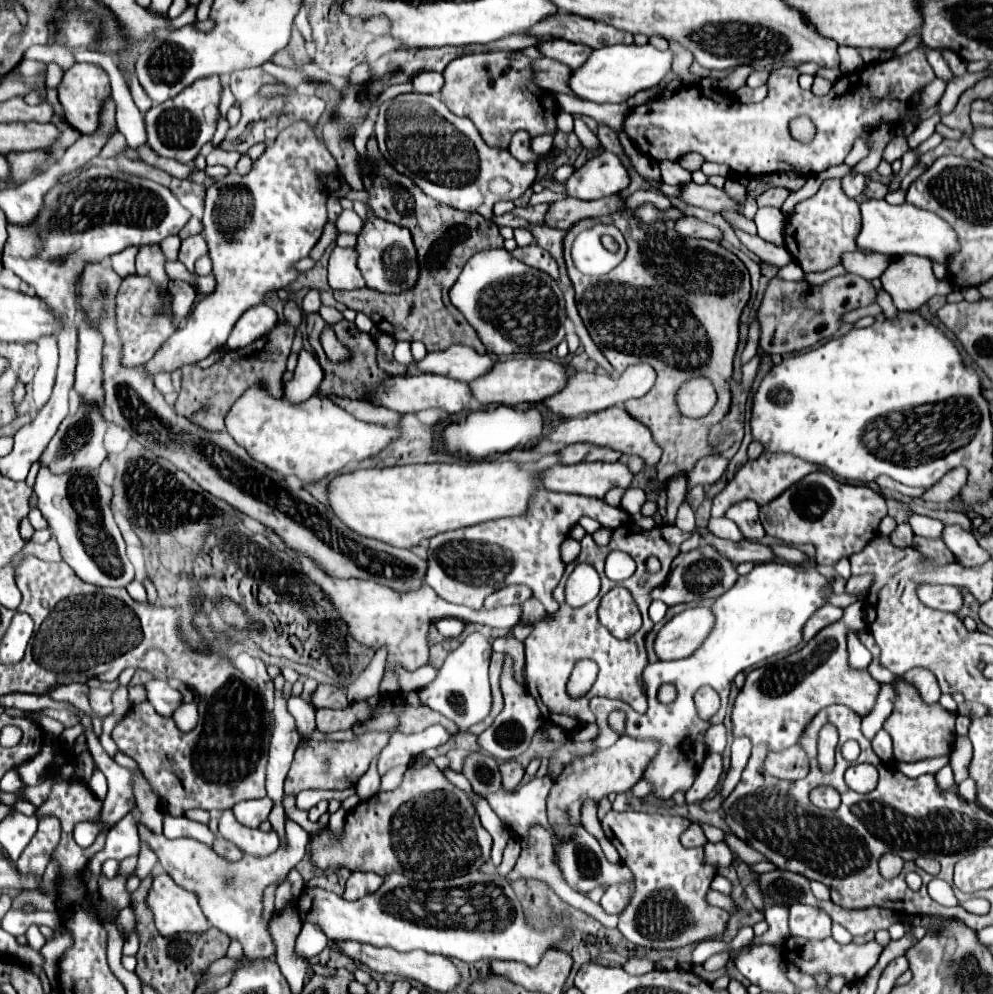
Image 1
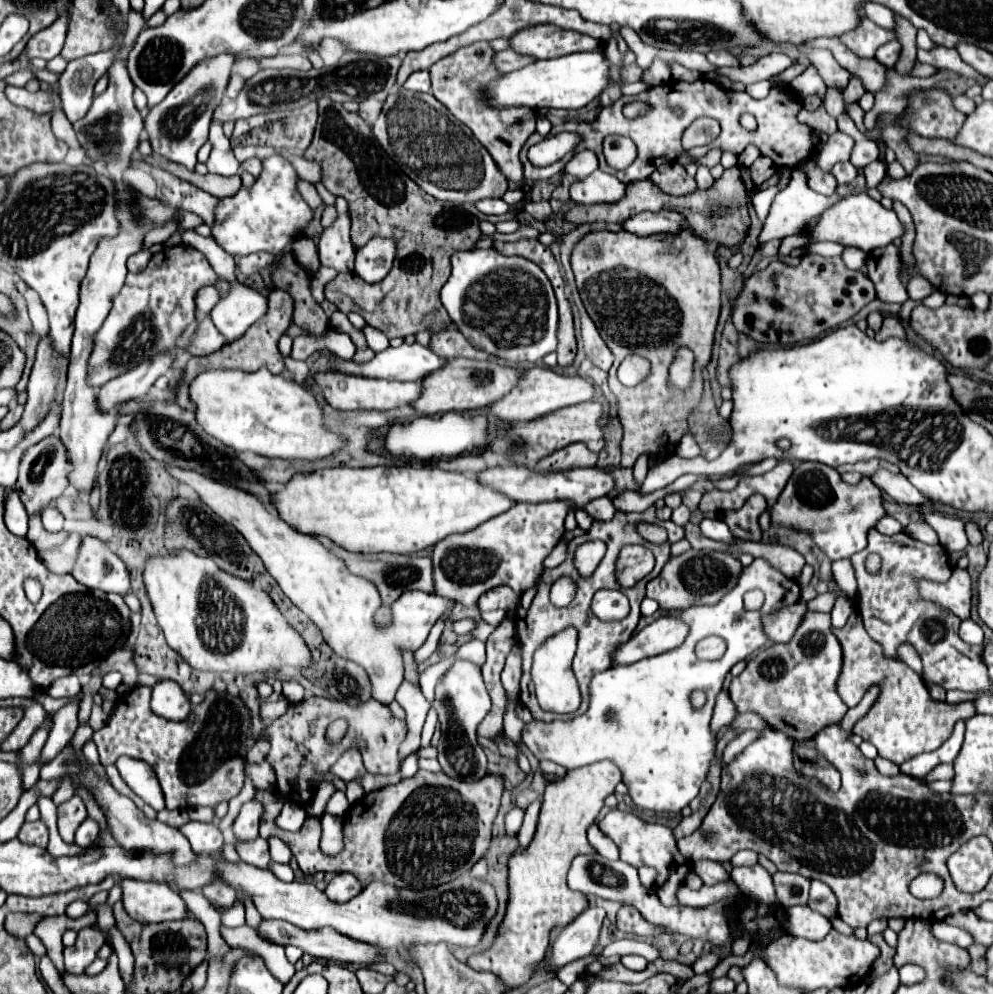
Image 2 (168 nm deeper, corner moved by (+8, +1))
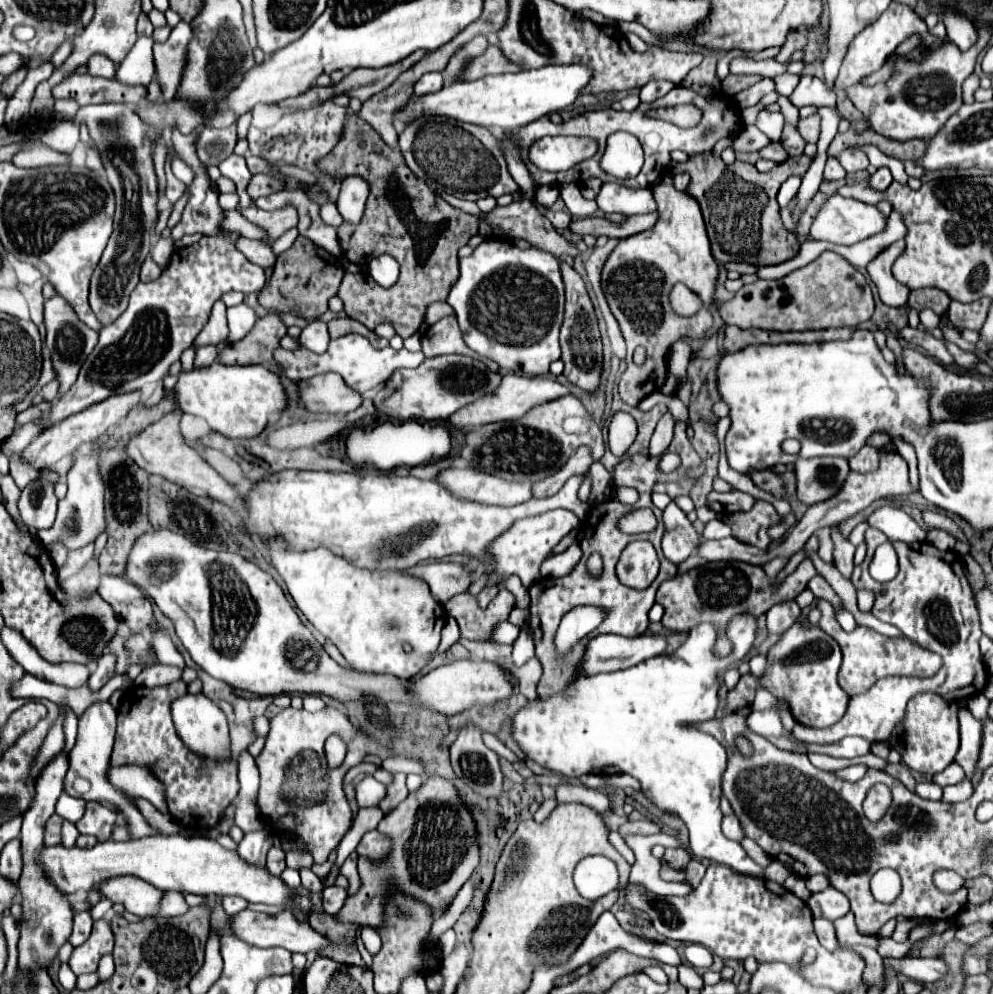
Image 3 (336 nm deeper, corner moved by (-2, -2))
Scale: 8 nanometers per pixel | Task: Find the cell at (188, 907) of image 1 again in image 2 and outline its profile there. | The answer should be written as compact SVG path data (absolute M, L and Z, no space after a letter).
M125 879L123 885L123 905L125 911L141 923L163 923L187 919L185 901L171 891L167 883L157 881L137 881Z

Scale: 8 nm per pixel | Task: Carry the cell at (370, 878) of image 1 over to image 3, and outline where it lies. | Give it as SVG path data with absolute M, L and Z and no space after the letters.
M329 886L323 890L323 910L327 914L337 914L347 900L347 890L339 886Z

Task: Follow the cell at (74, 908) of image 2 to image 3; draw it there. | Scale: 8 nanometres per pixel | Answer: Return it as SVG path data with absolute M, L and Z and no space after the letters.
M77 912L75 918L73 918L73 934L71 934L69 942L71 942L73 946L81 946L81 944L89 938L92 927L93 920L91 920L89 912Z

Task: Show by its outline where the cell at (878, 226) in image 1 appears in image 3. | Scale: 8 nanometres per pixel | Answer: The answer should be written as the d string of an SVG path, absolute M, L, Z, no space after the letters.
M833 194L823 202L821 210L813 220L813 238L833 242L833 244L855 244L875 232L881 232L883 228L885 228L885 216L875 206Z

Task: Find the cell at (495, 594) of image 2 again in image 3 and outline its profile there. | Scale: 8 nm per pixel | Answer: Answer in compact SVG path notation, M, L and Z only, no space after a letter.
M505 588L499 590L499 594L485 610L479 608L475 596L471 596L469 592L453 596L445 604L447 614L457 620L461 628L461 636L477 642L491 642L491 634L495 626L507 620L513 608L515 608L515 596Z

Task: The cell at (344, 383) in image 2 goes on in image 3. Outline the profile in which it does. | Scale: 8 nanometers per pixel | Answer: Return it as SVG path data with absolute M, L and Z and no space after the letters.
M327 372L309 380L299 380L299 404L317 414L347 414L361 404L361 394L353 392L337 374Z

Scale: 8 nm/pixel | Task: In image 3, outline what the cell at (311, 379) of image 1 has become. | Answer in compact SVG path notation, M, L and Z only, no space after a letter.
M313 320L309 322L299 336L299 344L303 344L305 348L313 350L313 352L325 352L329 346L329 332L327 332L327 324L323 320Z

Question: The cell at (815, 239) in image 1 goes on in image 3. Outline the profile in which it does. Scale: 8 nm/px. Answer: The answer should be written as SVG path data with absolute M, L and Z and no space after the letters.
M829 158L827 160L827 164L825 164L825 178L827 180L841 180L841 178L845 178L845 170L839 164L837 158Z

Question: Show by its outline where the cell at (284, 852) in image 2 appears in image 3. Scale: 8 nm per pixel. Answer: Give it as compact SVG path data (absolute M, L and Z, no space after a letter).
M301 870L301 884L307 892L321 892L323 890L319 876L315 876L311 870Z

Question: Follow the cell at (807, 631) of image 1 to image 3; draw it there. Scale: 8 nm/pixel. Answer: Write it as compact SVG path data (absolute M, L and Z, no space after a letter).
M795 600L783 602L783 604L775 604L769 612L767 612L767 630L771 634L783 634L785 630L789 630L797 618L799 618L801 608L797 606Z

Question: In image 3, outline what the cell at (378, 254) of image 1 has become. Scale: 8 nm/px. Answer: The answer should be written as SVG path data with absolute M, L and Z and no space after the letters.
M383 254L369 262L369 274L379 286L391 288L391 286L395 286L397 278L399 278L399 264L389 254Z

